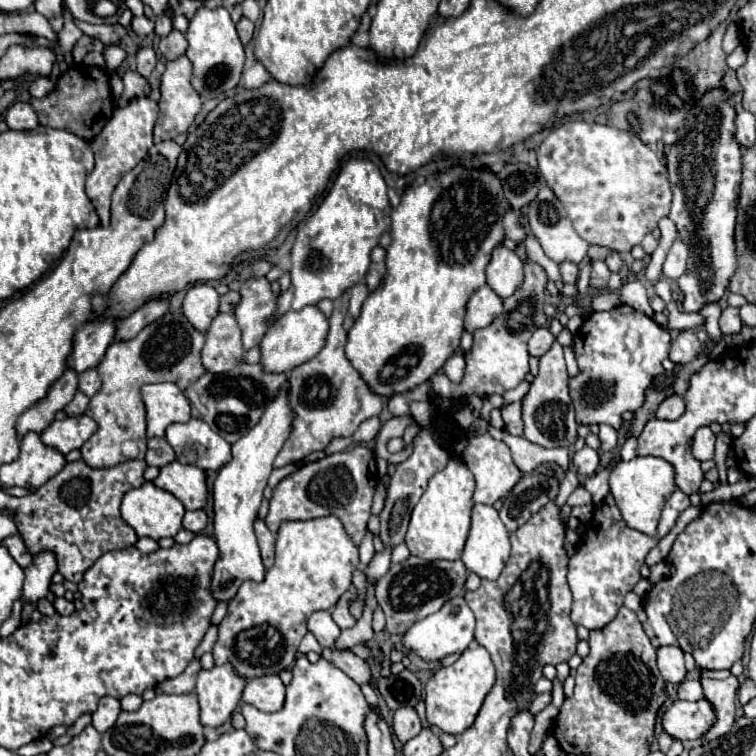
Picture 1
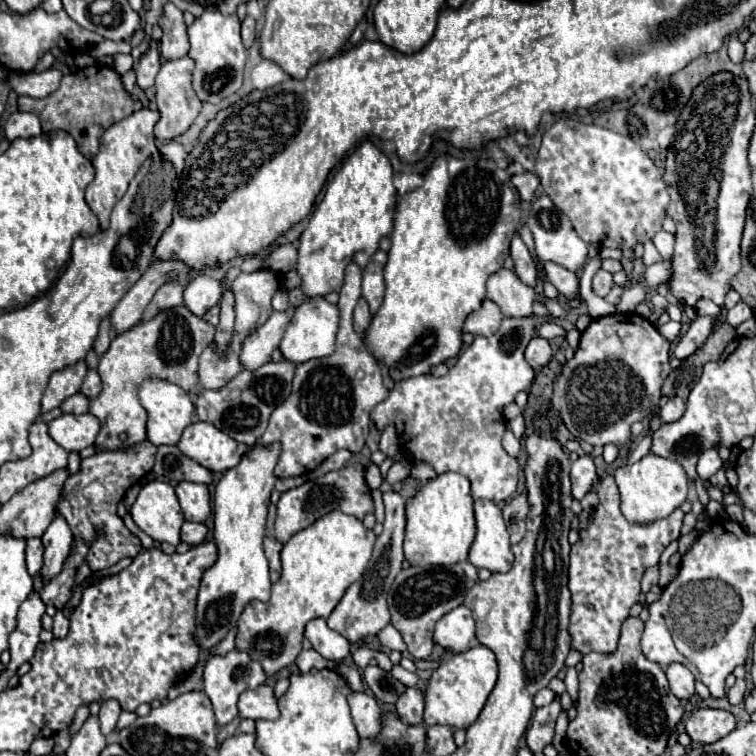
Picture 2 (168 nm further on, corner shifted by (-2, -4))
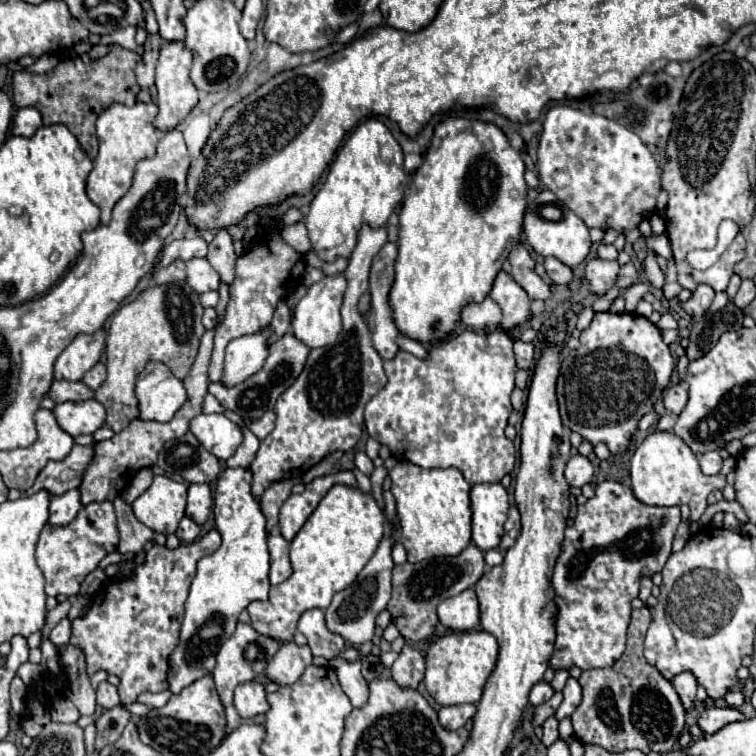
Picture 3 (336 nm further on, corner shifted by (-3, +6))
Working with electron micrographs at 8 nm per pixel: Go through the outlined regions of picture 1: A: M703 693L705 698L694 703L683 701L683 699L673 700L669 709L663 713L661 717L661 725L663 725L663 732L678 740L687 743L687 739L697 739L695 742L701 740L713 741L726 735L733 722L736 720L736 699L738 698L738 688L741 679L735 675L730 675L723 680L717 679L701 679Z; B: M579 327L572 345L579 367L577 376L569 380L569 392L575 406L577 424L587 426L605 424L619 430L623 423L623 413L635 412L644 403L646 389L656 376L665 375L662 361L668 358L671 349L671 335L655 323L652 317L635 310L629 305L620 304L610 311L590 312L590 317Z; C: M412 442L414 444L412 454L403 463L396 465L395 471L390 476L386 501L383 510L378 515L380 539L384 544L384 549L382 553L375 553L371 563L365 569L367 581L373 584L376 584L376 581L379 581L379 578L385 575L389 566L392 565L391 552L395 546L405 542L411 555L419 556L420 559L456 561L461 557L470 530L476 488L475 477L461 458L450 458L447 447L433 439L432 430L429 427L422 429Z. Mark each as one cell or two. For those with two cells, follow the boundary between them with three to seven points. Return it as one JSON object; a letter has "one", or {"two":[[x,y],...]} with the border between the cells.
{"A":{"two":[[704,699],[711,705],[714,721],[702,735],[701,739]]},"B":"one","C":{"two":[[450,458],[428,480],[425,490],[410,512],[404,541]]}}

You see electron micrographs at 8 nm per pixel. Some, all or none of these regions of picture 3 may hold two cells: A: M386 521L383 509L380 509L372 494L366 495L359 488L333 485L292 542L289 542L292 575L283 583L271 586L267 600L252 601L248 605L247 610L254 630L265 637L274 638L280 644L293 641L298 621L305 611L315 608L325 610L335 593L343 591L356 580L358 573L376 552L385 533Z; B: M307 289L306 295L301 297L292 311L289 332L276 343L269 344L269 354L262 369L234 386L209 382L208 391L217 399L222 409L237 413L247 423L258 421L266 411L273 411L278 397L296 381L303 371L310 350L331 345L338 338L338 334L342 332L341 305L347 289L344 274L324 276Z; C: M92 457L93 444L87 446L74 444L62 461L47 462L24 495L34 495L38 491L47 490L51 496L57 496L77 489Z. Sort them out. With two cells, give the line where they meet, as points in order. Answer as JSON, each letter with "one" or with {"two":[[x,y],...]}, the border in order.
{"A":"one","B":{"two":[[289,332],[300,340],[310,349]]},"C":"one"}

